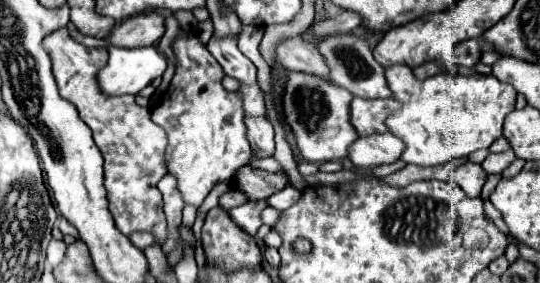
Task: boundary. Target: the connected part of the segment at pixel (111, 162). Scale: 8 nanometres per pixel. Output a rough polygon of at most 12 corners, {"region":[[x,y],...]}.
{"region":[[67,27],[41,45],[61,97],[77,107],[105,159],[117,229],[167,221],[157,183],[165,131],[131,95],[101,93],[107,49]]}

